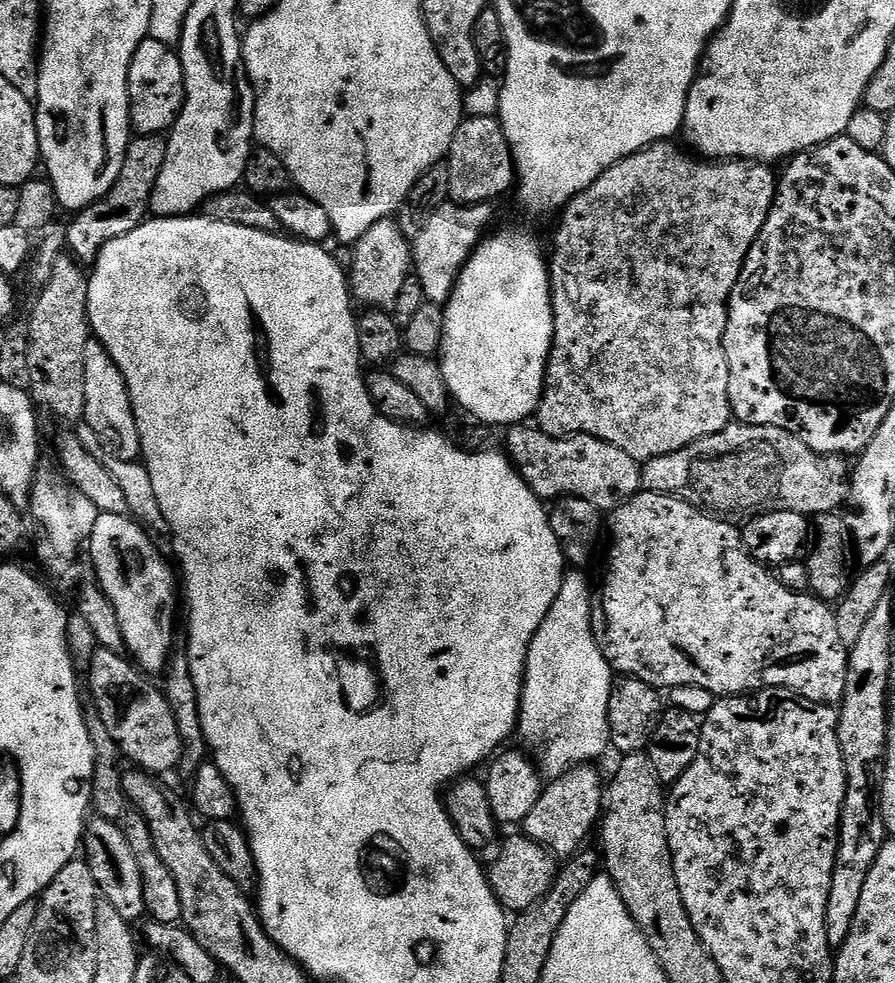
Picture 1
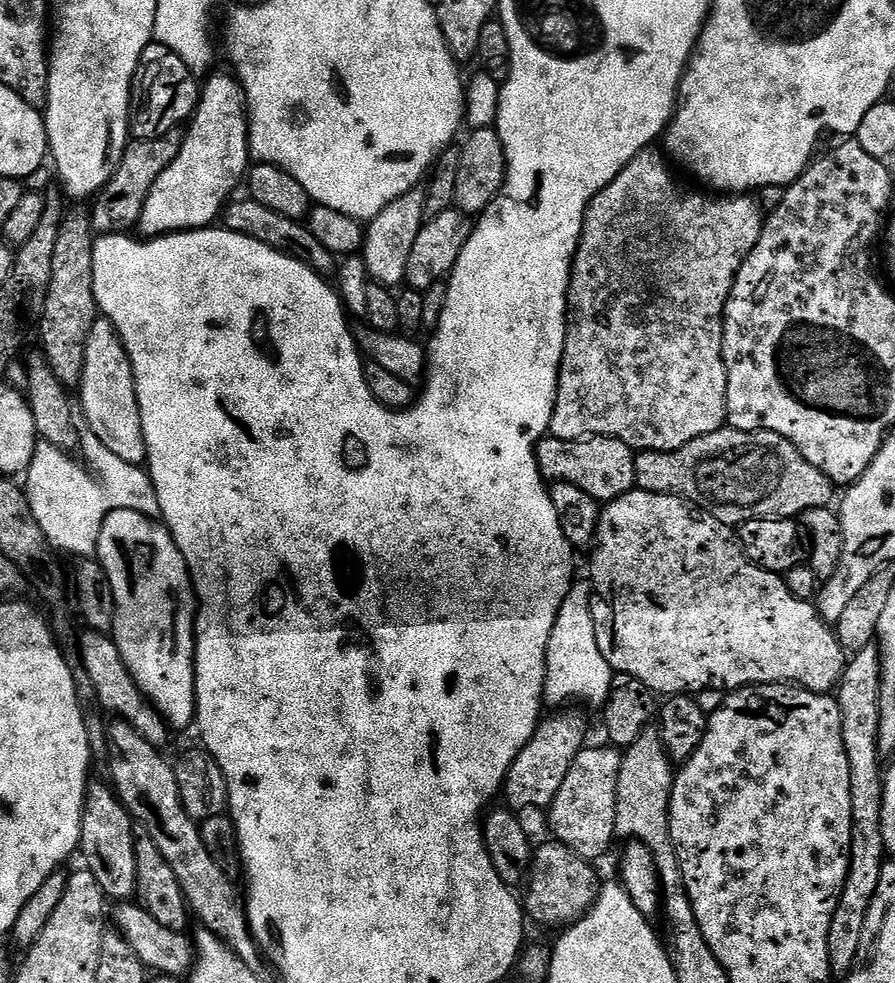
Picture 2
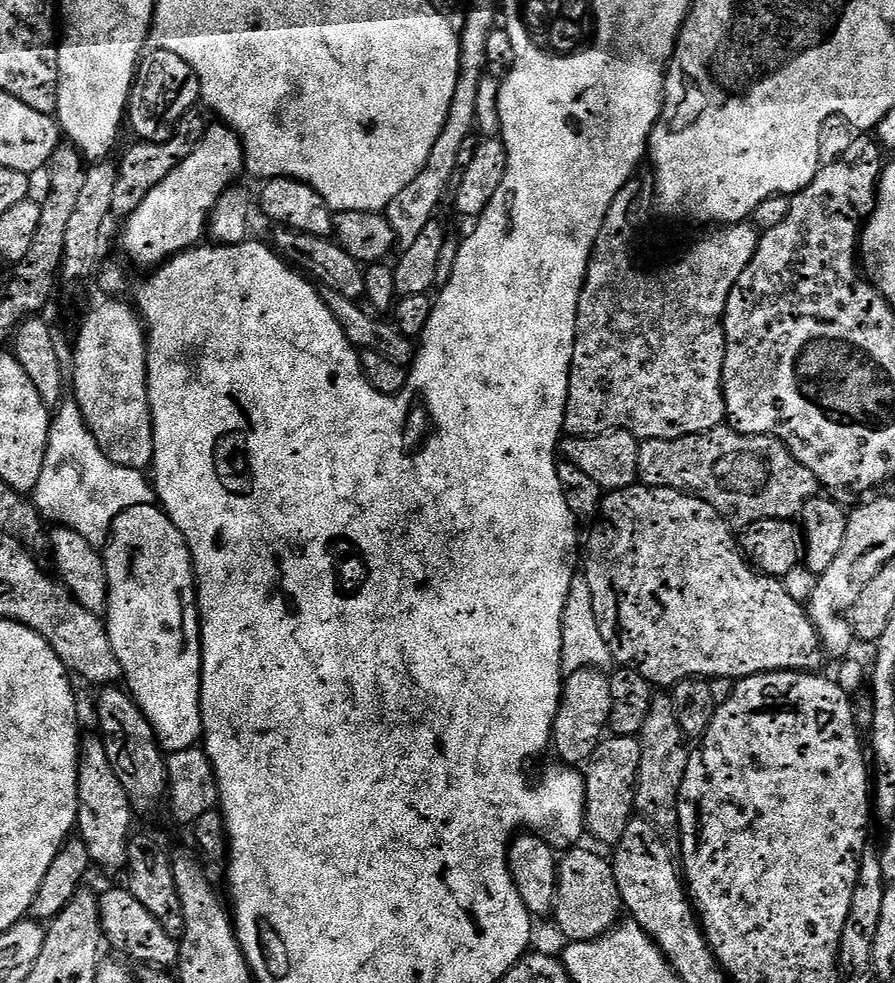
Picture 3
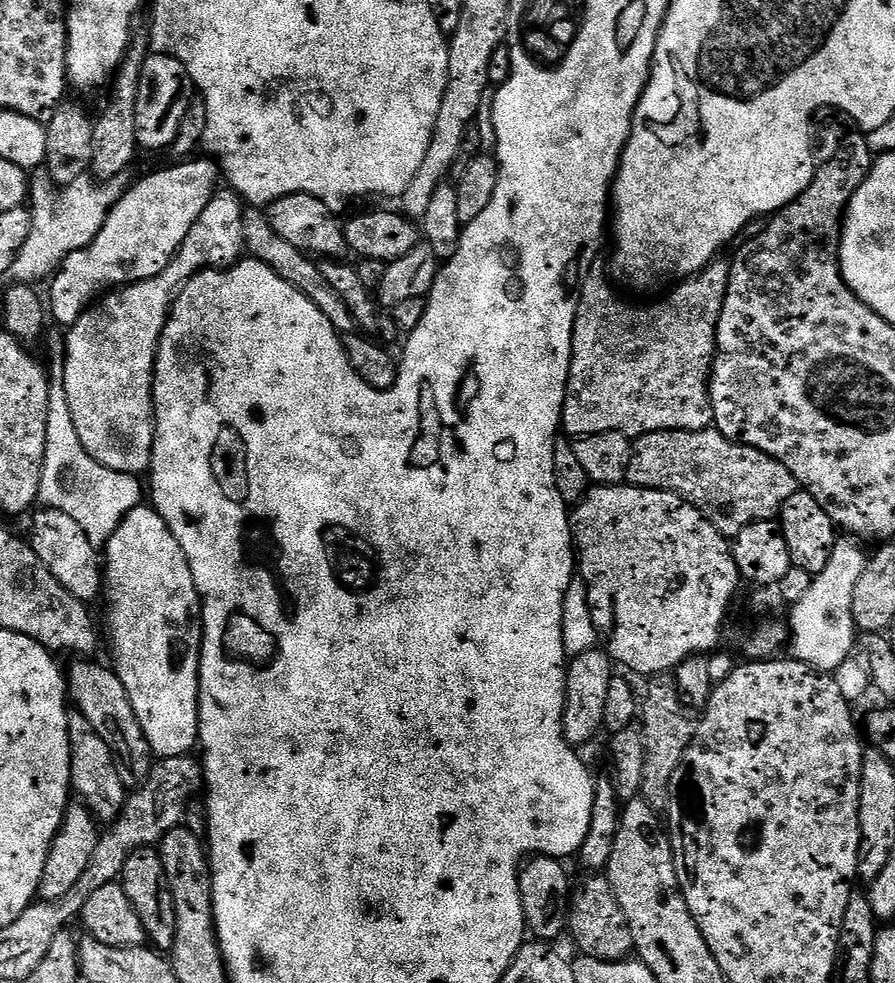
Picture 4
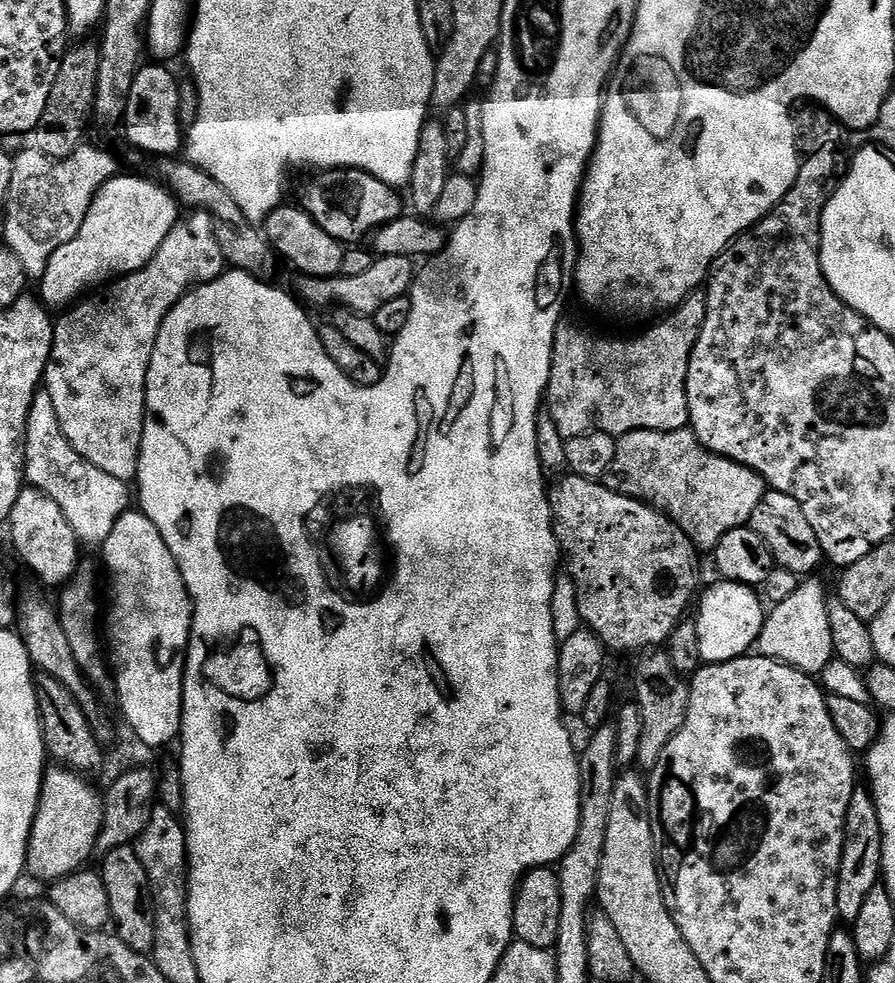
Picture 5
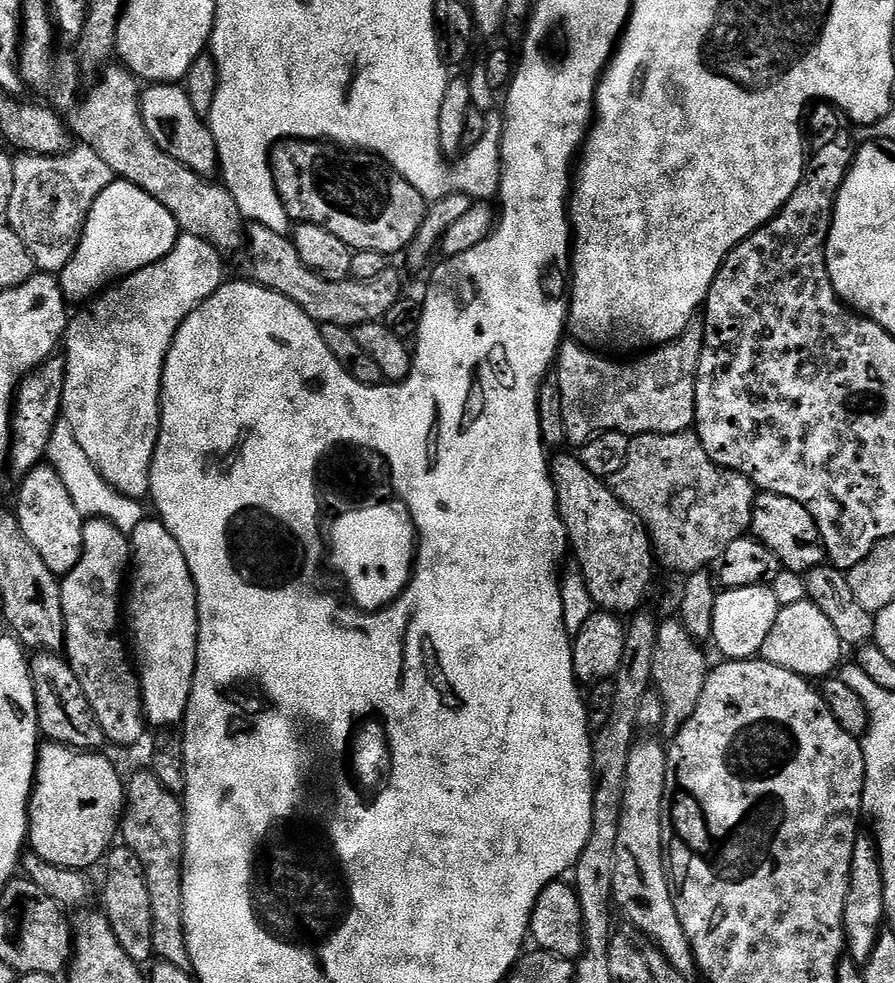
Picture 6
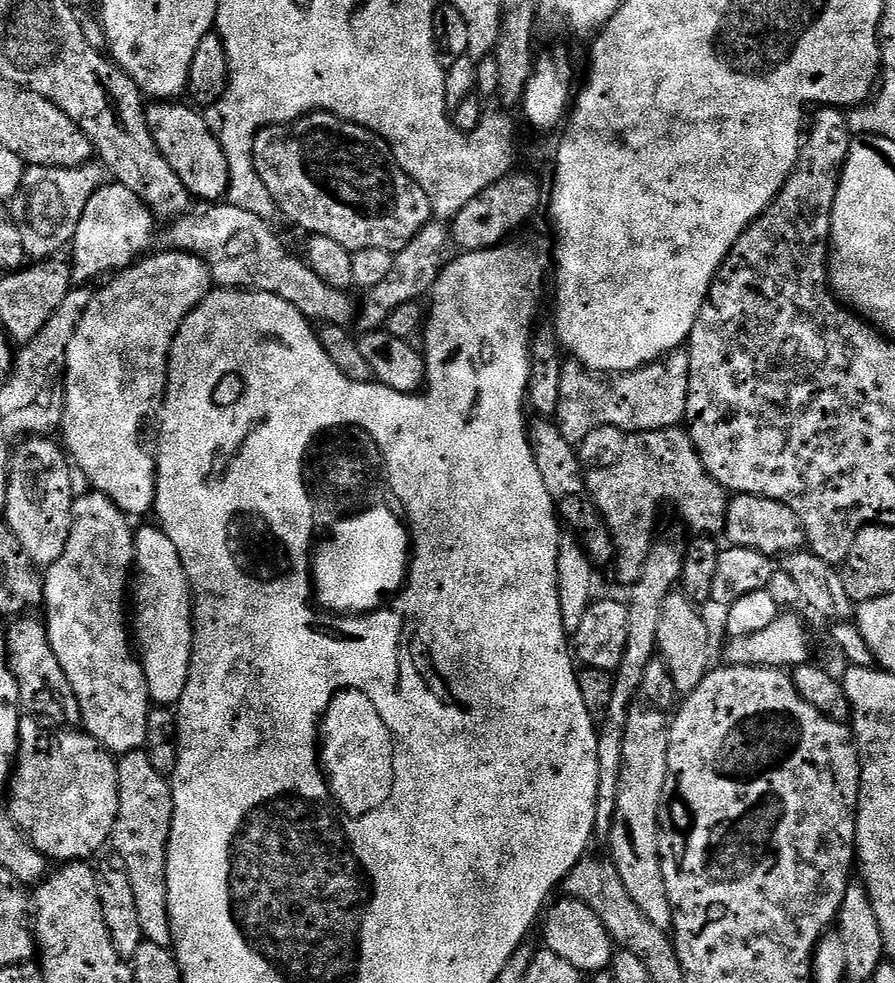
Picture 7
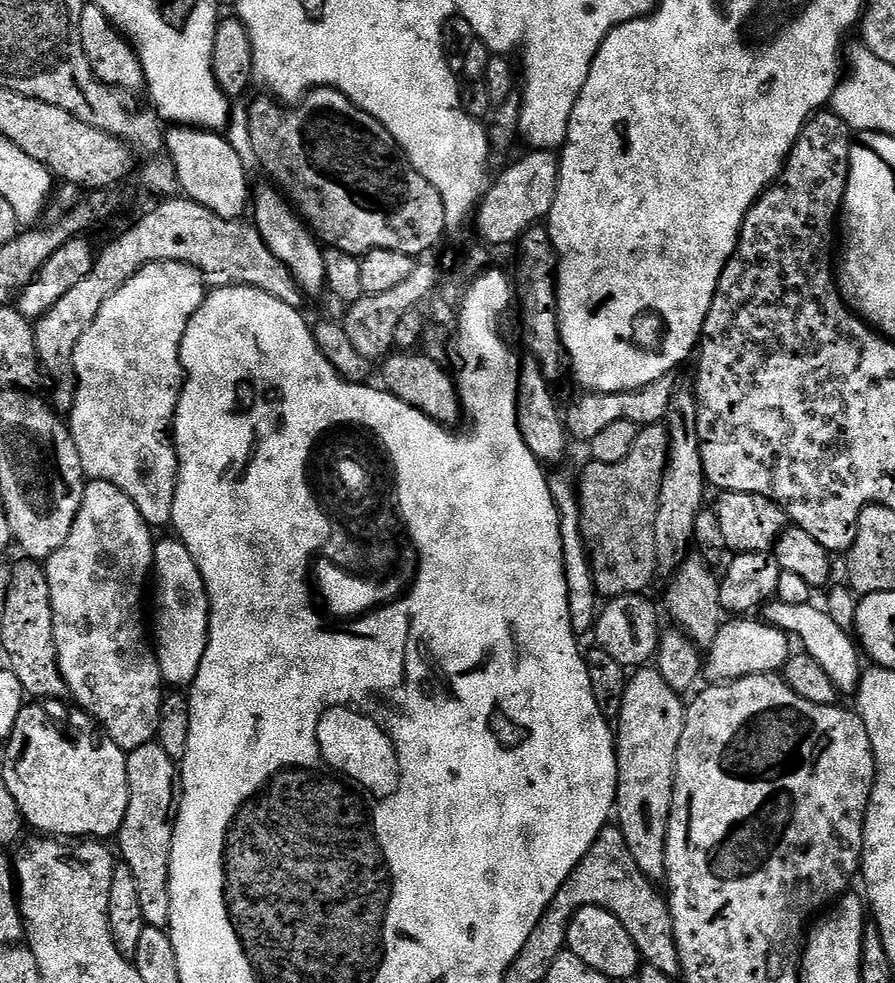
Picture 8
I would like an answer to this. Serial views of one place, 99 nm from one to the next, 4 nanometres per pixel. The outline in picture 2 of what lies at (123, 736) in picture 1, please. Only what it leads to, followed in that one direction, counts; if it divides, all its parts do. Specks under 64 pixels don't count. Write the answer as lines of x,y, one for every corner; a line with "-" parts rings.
84,630
79,633
78,639
81,662
87,673
90,674
90,682
97,690
97,698
100,700
103,711
108,714
113,712
111,714
113,717
128,721
138,734
142,734
142,738
146,738
146,742
164,746
170,735
170,729
165,724
164,717
148,703
148,699
138,690
132,675
122,662
122,656
118,654
118,646
112,641
111,635

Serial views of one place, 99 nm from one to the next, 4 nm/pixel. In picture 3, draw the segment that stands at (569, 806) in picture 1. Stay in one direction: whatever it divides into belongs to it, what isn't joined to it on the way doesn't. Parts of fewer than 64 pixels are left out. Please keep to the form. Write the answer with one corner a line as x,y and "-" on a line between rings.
609,735
601,739
582,768
582,820
600,840
615,845
624,827
634,816
636,765
640,759
640,742
636,736

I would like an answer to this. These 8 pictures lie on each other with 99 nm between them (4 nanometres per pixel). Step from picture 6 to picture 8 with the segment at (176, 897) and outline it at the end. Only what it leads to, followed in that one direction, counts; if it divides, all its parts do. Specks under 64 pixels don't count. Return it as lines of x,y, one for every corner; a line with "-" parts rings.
158,742
143,744
127,753
128,805
118,833
119,859
134,874
142,918
149,928
167,929
170,918
170,850
174,797
178,792
178,764

